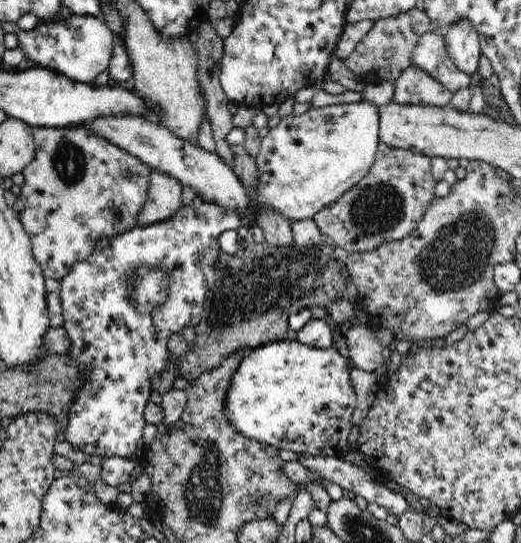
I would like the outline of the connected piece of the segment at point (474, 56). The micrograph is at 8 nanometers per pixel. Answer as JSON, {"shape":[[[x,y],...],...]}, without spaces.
{"shape":[[[458,19],[448,25],[448,32],[443,39],[446,51],[458,69],[476,78],[482,52],[474,25],[468,19]]]}

